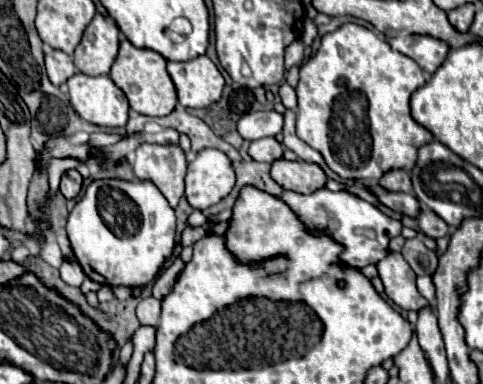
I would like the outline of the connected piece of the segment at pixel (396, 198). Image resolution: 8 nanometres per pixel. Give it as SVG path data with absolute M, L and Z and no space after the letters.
M379 184L369 186L369 192L371 192L373 196L377 196L377 200L379 200L381 204L385 204L387 208L391 208L391 210L395 210L395 212L401 212L401 214L405 214L405 216L411 216L411 218L415 218L417 212L419 212L419 208L421 208L415 196L405 194L405 192L389 192L389 190L381 188Z

